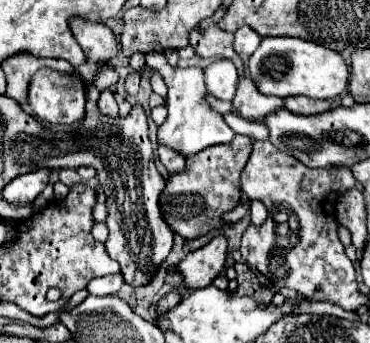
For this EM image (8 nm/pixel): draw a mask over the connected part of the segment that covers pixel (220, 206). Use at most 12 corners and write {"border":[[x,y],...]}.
{"border":[[251,137],[187,157],[161,213],[195,239],[239,205]]}

